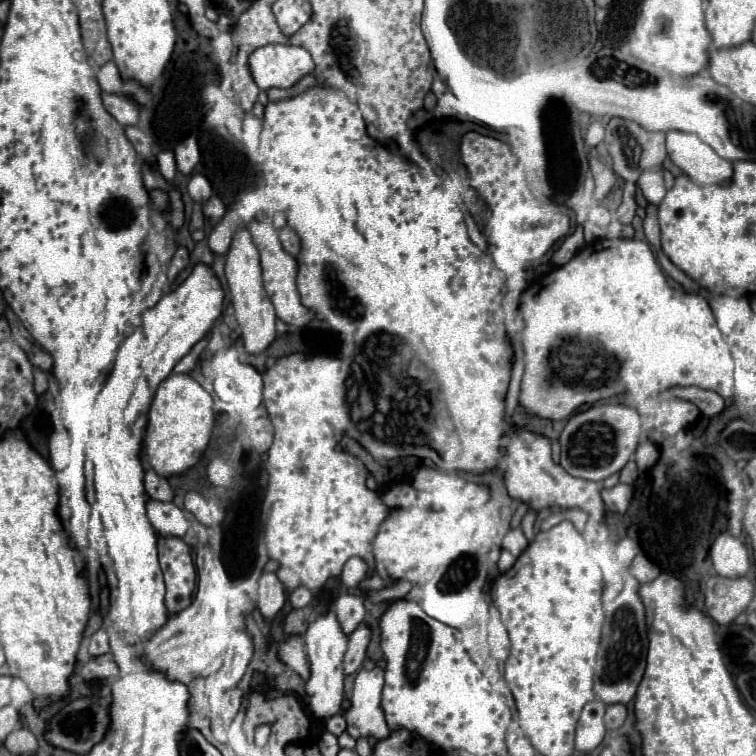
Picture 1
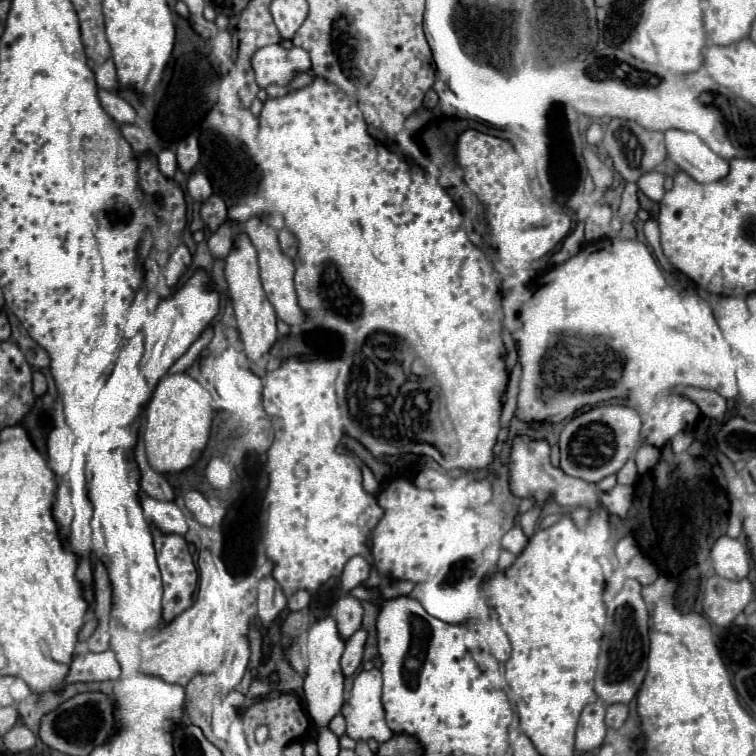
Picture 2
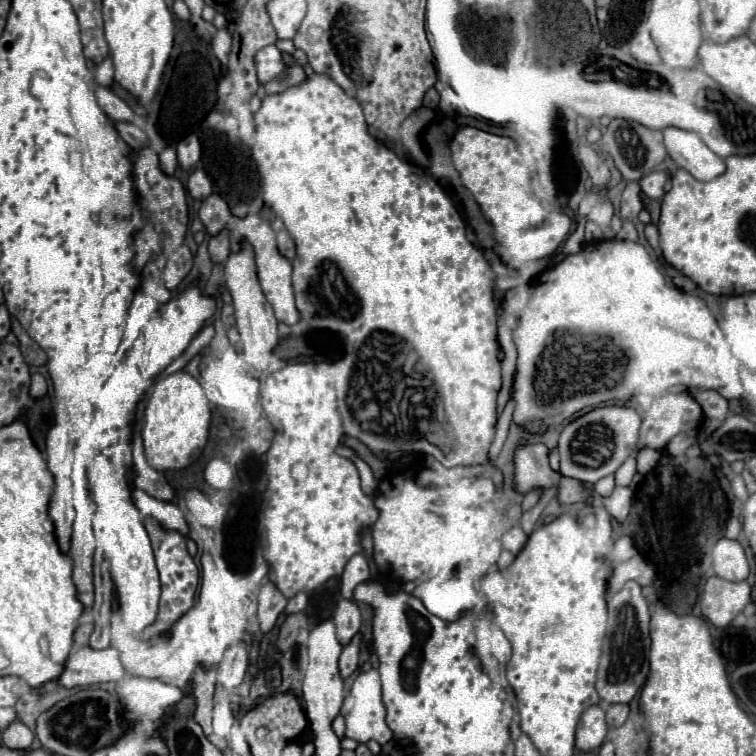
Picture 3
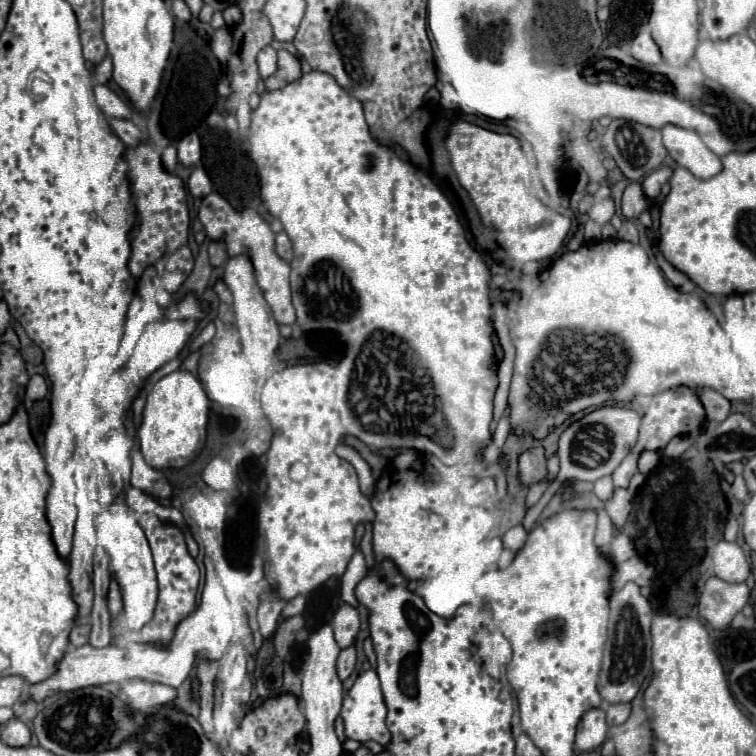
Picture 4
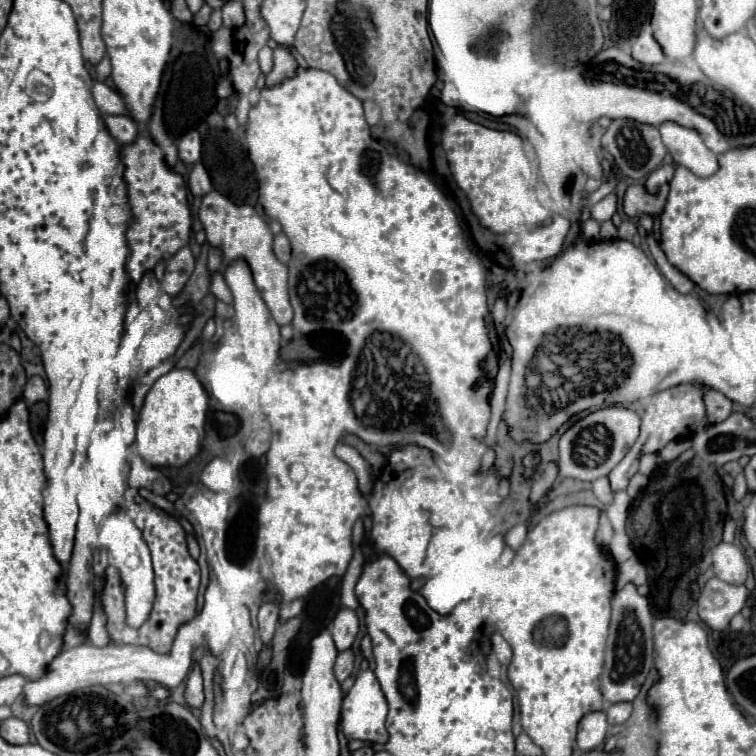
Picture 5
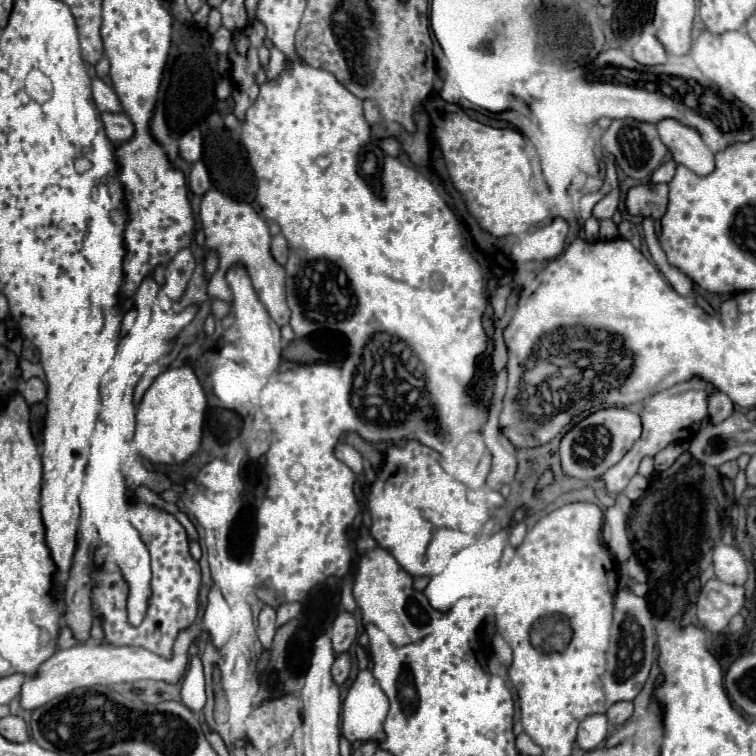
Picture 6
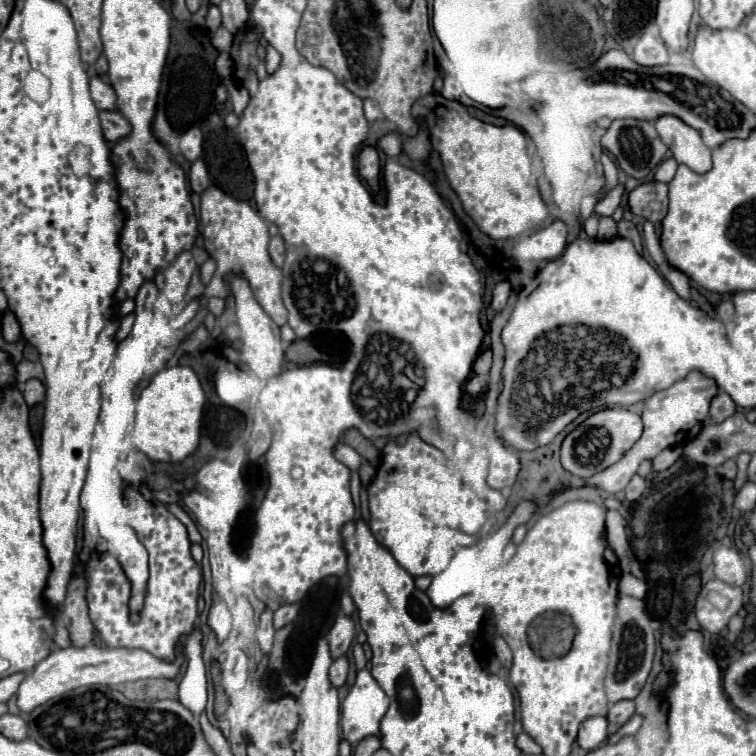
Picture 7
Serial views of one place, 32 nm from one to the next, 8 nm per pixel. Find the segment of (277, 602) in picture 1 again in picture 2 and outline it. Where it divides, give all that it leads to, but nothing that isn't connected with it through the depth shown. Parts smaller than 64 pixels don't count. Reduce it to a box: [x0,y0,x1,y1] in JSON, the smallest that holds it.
[258,578,286,628]

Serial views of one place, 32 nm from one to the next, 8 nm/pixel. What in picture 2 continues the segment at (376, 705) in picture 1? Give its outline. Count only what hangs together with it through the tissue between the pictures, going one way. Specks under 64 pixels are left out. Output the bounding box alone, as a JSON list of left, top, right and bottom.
[342,668,394,744]

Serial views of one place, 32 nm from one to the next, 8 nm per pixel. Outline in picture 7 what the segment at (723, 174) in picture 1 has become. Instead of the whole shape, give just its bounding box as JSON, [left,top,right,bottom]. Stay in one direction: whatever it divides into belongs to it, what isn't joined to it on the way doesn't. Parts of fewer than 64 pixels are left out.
[654,116,710,174]

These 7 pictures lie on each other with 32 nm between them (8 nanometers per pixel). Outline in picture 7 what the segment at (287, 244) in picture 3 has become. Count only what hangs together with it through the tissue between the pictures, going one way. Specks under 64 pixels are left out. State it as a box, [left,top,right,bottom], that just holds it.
[268,236,284,268]

